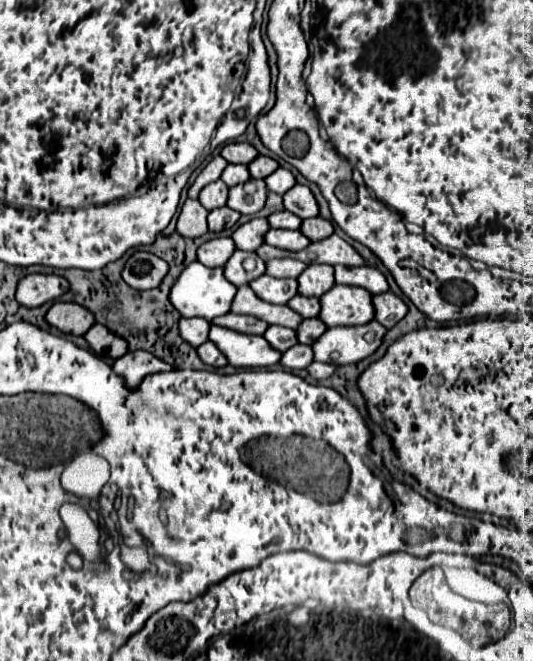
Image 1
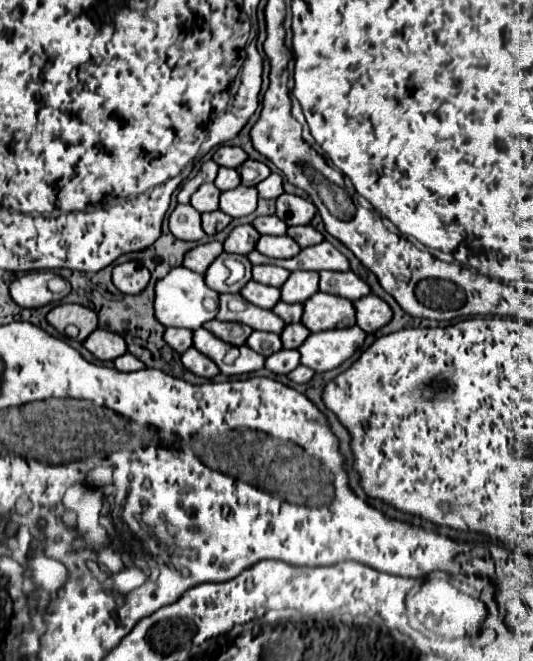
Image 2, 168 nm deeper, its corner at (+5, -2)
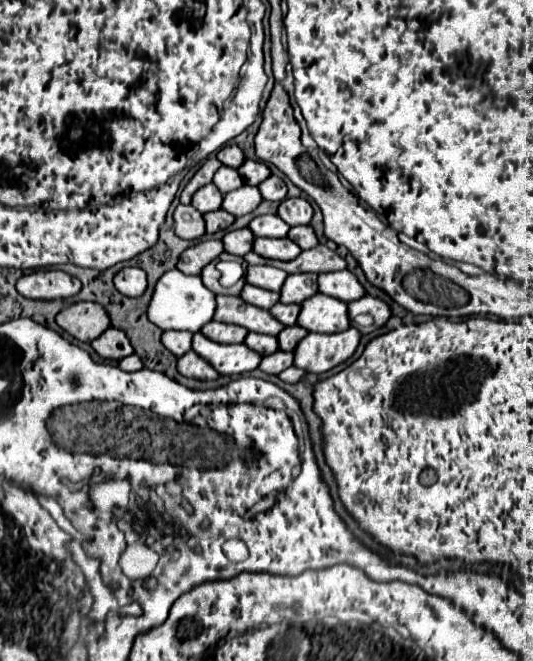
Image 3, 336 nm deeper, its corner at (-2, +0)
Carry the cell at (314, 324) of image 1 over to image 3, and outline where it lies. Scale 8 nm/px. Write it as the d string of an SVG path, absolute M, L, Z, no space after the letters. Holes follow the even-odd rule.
M289 326L289 328L283 328L277 336L277 342L279 342L279 350L285 350L285 352L291 352L295 350L295 346L299 344L299 340L307 334L305 328L301 326Z

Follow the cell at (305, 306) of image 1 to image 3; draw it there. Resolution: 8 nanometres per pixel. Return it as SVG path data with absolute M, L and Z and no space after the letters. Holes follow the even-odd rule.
M277 302L273 308L269 308L271 316L277 318L283 326L295 326L299 310L301 308L297 304L281 304L281 302Z

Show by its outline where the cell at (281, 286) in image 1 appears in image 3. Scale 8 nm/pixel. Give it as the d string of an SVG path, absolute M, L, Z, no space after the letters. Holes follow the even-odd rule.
M247 284L241 290L241 300L247 302L247 304L251 304L251 306L269 310L275 302L279 302L279 294L277 292L271 292L271 290L263 290L263 288L257 288L257 286Z

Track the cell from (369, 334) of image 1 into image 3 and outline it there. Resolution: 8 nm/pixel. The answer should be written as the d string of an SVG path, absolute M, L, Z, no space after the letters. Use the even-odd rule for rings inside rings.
M357 328L337 334L307 334L293 350L293 364L307 372L323 374L351 358L359 346L359 340L361 334Z

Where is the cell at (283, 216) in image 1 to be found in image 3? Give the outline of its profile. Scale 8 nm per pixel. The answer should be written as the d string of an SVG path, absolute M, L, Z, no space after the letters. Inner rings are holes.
M265 214L265 216L257 216L249 222L247 226L255 236L273 236L273 238L285 238L289 232L289 226L285 222L281 222L281 218L277 214Z

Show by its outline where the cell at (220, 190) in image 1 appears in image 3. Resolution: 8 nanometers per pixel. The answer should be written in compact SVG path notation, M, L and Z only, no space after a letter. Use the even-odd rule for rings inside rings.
M207 184L195 192L191 206L195 206L201 214L207 214L221 208L221 202L223 202L223 194L219 192L219 188L215 184Z

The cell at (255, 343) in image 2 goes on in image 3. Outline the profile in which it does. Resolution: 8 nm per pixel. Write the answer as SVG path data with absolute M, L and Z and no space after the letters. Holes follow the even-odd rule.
M249 332L245 338L245 346L249 346L251 350L255 350L257 354L265 356L265 354L273 354L279 350L277 338L275 336L267 336L267 334L257 334L257 332Z

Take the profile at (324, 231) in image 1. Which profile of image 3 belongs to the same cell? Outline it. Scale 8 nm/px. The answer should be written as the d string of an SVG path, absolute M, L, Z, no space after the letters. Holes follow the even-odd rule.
M295 226L295 228L289 230L287 236L289 236L293 242L297 242L297 246L299 246L301 250L309 250L309 248L313 248L313 246L319 244L319 240L317 240L317 236L315 236L315 232L313 232L311 226Z

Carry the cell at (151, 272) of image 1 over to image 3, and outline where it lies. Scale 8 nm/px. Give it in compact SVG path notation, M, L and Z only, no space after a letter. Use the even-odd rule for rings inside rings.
M123 268L115 276L115 288L129 298L137 298L145 292L147 288L147 274L141 268Z

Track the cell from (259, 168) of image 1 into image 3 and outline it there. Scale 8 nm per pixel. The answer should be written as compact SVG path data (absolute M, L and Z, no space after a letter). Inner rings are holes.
M245 160L237 172L241 174L243 182L249 186L259 186L259 182L263 182L265 178L269 178L269 168L263 162L253 162L253 160Z

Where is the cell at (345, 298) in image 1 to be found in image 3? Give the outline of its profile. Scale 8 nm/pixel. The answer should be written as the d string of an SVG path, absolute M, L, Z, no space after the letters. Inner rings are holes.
M317 292L301 304L297 324L303 326L307 332L343 332L349 328L347 304Z

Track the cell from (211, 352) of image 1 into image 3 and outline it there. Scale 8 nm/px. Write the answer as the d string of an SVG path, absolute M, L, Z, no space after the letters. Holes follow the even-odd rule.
M189 350L177 360L177 370L181 376L197 378L197 380L215 380L219 376L215 368L209 362L205 362L201 356L193 354L193 350Z

